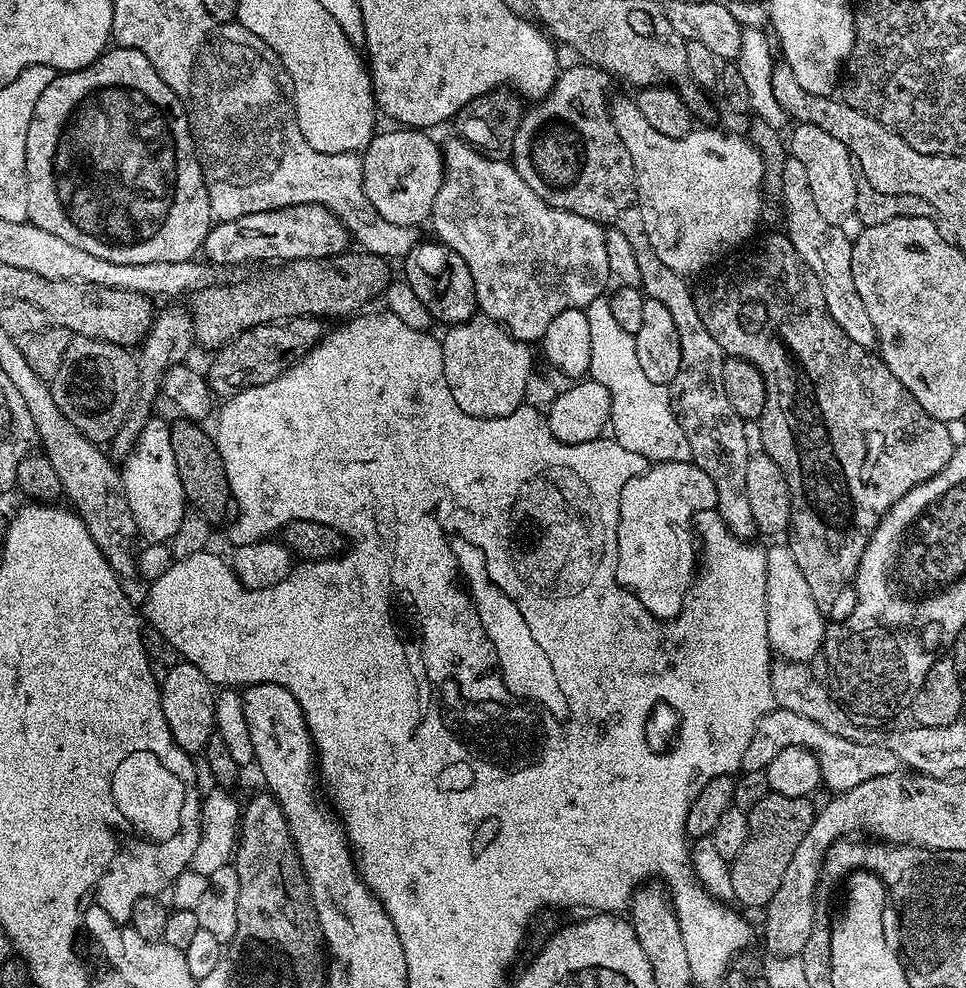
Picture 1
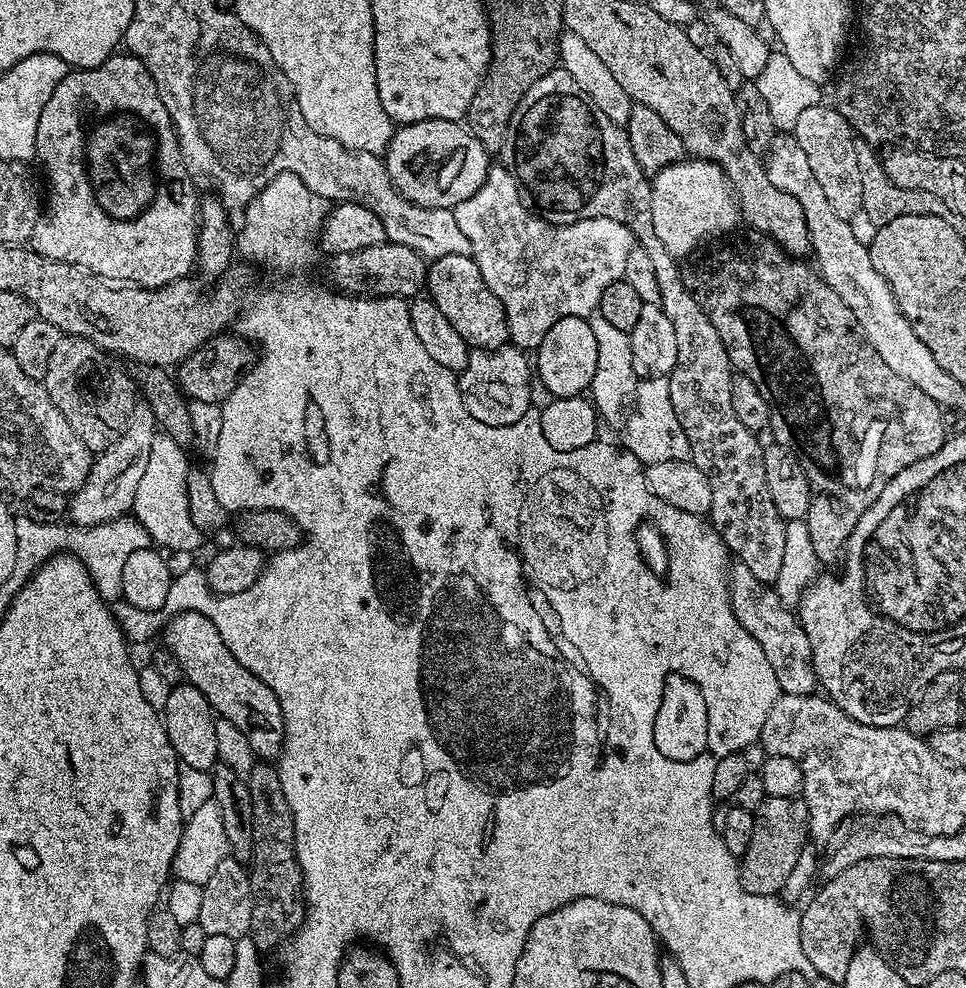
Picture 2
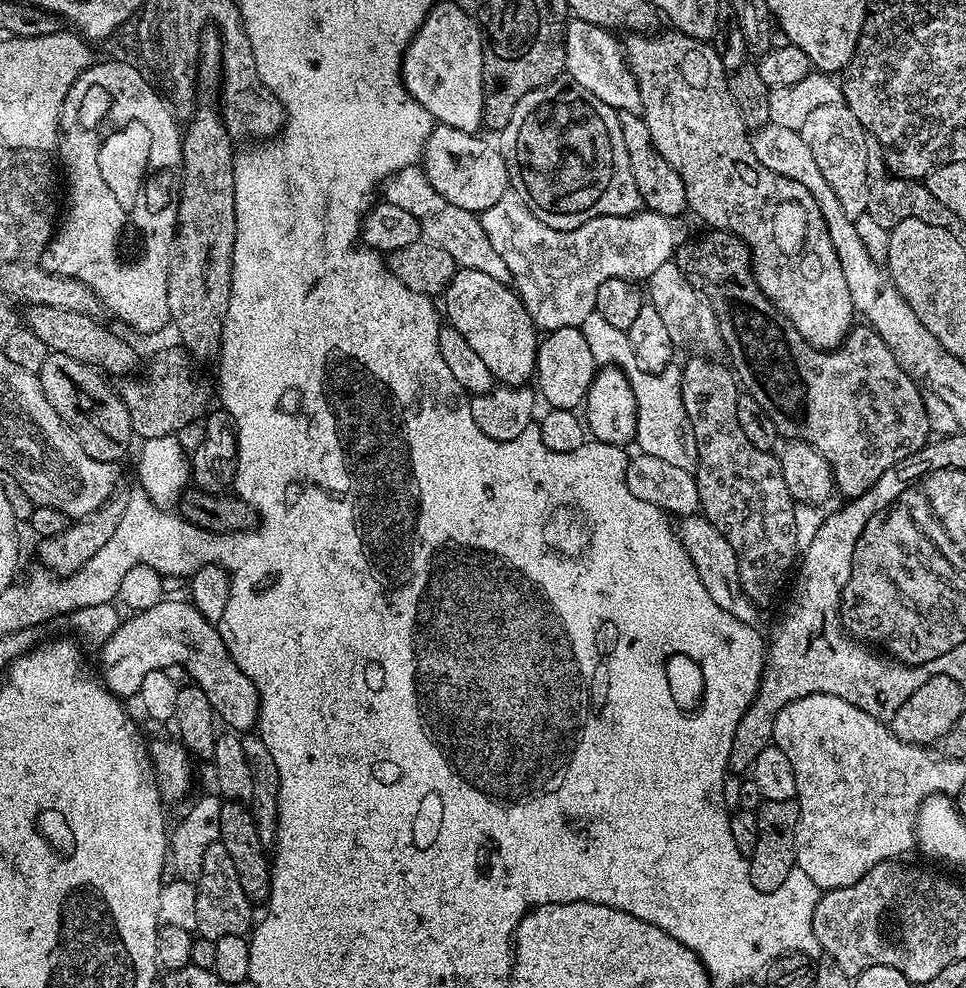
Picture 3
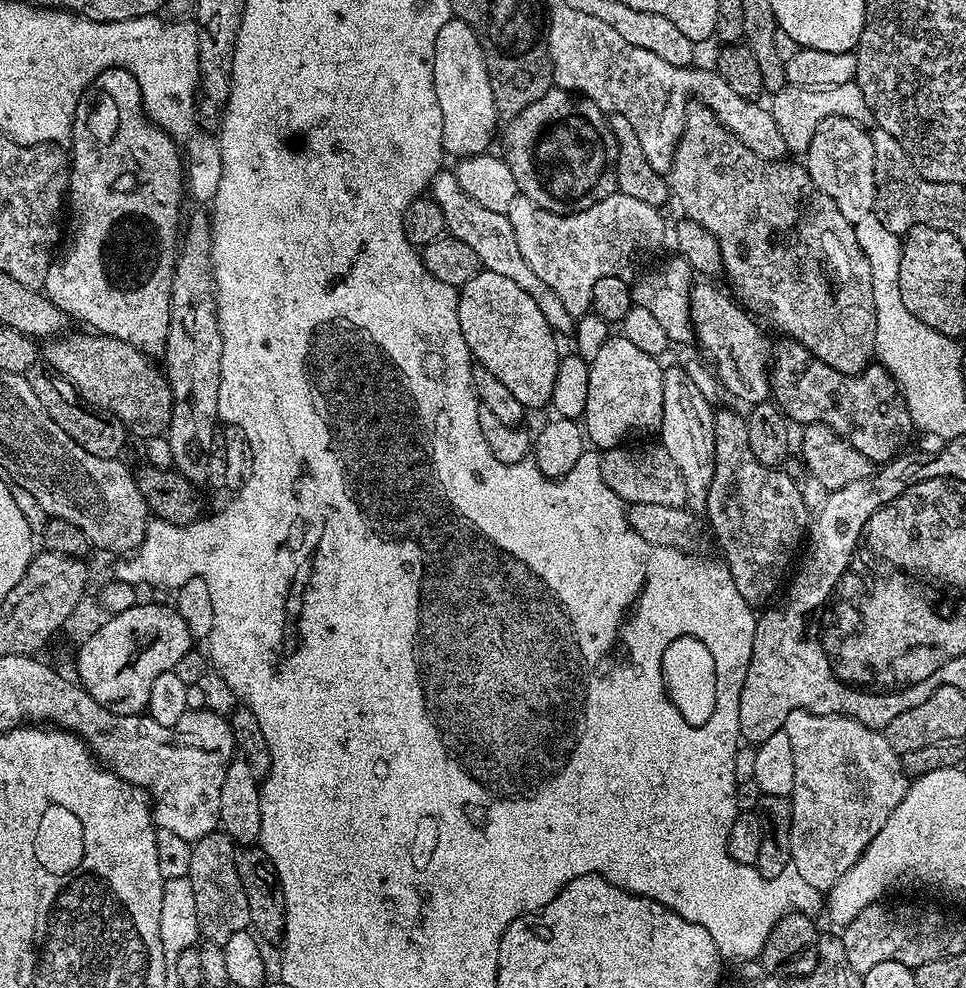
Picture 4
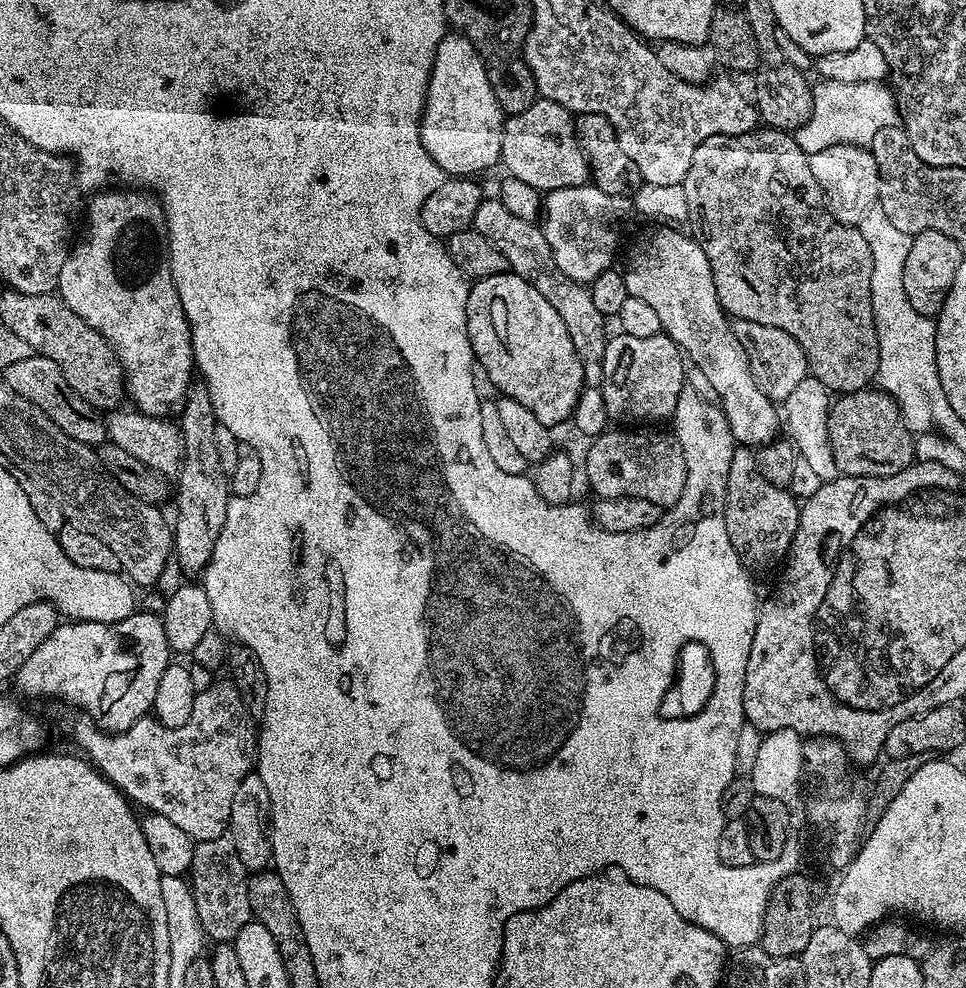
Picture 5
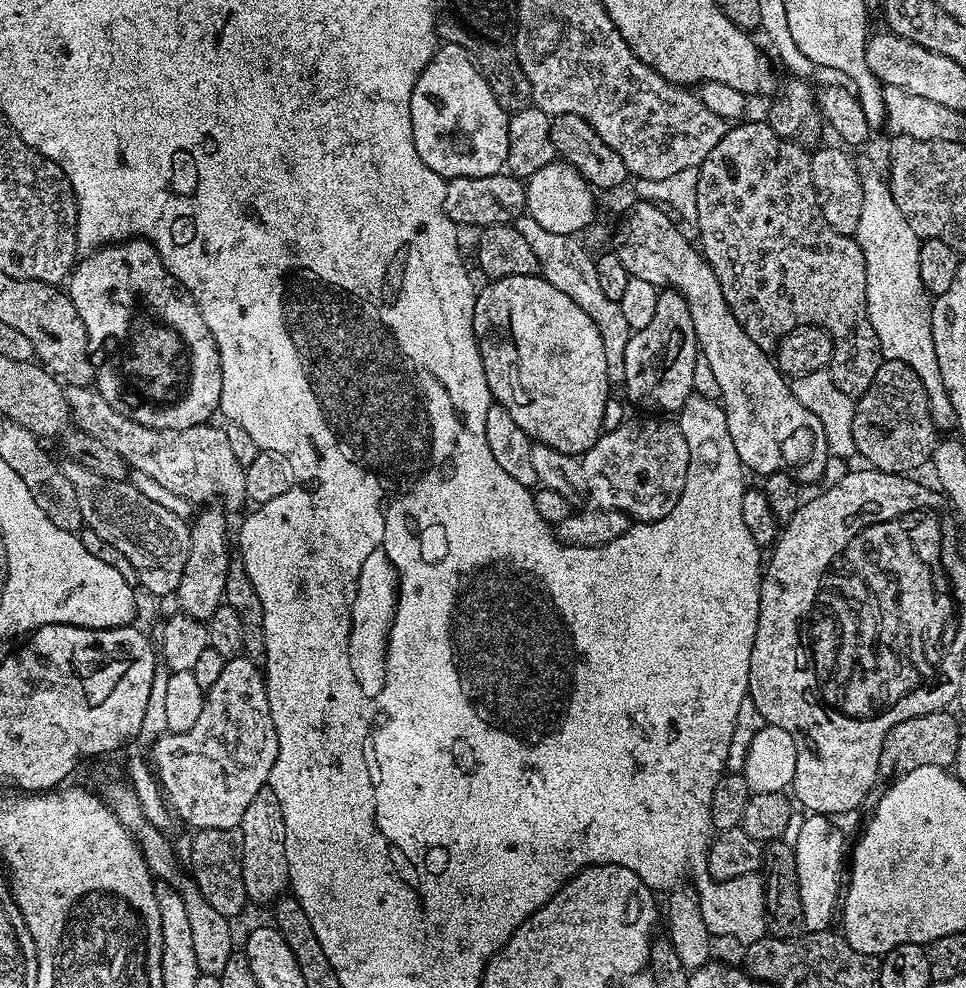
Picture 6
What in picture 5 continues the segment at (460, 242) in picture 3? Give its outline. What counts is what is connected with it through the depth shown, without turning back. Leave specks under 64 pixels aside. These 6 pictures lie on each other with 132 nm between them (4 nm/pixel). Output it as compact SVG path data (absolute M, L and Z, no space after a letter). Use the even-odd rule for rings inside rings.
M498 198L481 199L472 219L472 228L478 234L485 236L500 251L511 271L530 281L538 290L538 294L542 294L542 298L546 298L546 302L550 302L550 306L558 310L562 322L566 322L566 330L574 342L576 352L585 365L600 366L603 362L604 347L610 337L610 331L604 325L607 324L606 318L598 314L592 293L585 285L566 278L566 274L557 270L543 231L533 221L523 220L510 214L510 210L506 210L506 206Z

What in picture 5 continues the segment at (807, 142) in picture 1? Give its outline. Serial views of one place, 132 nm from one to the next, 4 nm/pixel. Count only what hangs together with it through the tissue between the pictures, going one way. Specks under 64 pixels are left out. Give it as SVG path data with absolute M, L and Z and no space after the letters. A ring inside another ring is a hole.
M853 144L826 146L826 150L818 150L818 154L808 157L810 171L814 174L814 182L824 195L824 203L832 217L843 224L859 225L860 219L877 207L879 198L879 176L877 163L868 148L859 148Z

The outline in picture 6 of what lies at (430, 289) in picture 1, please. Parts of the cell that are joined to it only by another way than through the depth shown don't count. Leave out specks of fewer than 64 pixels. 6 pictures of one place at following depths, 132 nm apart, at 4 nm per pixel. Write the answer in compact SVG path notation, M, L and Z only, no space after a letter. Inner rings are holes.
M539 274L511 276L501 280L493 280L485 285L485 288L483 285L476 293L472 325L493 401L501 404L506 410L506 414L510 414L510 418L514 418L514 422L518 422L518 426L522 426L522 430L527 434L529 440L537 444L545 444L554 450L562 450L562 454L570 454L577 458L583 457L584 453L590 450L590 446L594 446L594 442L602 434L602 413L610 398L610 392L608 392L610 381L606 374L606 352L602 350L602 340L601 335L598 334L598 328L594 326L594 322L590 322L590 316L572 298L566 298L566 294L562 294L562 290L558 290L558 286L550 286L550 282Z

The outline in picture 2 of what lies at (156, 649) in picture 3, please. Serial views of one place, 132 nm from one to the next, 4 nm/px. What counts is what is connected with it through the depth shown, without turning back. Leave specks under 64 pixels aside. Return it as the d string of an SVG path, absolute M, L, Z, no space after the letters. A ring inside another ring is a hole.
M178 613L164 625L163 636L163 647L181 666L185 681L202 690L215 715L226 722L234 722L234 726L242 730L257 758L279 757L284 747L284 715L280 700L270 686L234 658L214 622L200 613Z

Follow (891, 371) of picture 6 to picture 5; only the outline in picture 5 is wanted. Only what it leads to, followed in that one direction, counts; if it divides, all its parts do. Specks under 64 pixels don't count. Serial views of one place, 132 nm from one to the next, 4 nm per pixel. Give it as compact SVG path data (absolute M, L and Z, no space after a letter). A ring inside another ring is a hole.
M876 386L837 395L828 410L829 446L842 476L889 476L906 470L914 463L914 433L908 428L895 398Z

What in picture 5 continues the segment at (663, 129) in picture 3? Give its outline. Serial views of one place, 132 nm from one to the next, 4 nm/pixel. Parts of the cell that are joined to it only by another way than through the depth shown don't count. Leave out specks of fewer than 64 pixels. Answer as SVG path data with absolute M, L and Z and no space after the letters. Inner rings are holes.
M760 126L754 132L737 136L706 138L706 142L702 142L698 150L694 150L690 170L686 170L683 183L688 211L686 224L692 239L698 242L698 246L702 246L702 254L706 254L706 262L710 262L718 302L729 317L746 322L762 322L762 326L778 326L778 330L786 330L786 334L790 334L790 338L794 338L802 346L809 373L816 376L820 383L824 380L824 376L828 376L828 380L832 380L832 376L840 376L840 360L836 360L836 340L840 340L840 356L852 356L852 376L864 376L864 380L871 385L877 379L879 370L879 344L878 334L875 332L874 310L871 309L870 246L866 246L866 238L862 238L859 227L843 224L832 217L832 213L828 211L828 205L824 203L824 195L818 182L814 182L808 157L808 153L798 146L795 135L782 132L778 128Z

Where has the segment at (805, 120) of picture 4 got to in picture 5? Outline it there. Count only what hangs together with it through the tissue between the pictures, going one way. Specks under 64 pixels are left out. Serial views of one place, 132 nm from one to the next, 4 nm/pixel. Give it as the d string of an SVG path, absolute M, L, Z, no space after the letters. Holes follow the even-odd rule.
M826 80L812 89L812 109L810 118L794 135L798 146L809 156L826 150L826 146L853 144L868 148L878 130L898 124L896 98L887 83L874 82L834 82Z

